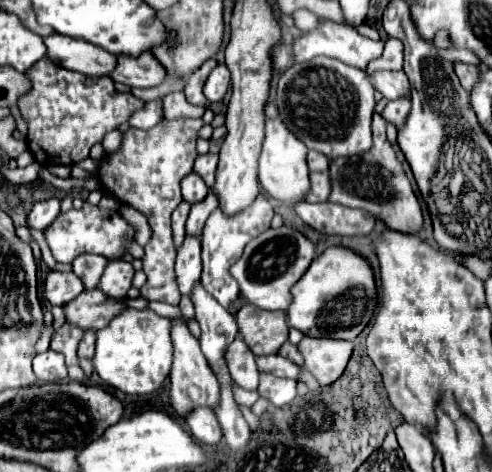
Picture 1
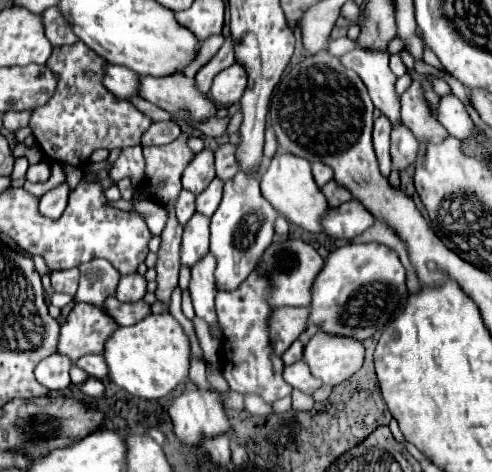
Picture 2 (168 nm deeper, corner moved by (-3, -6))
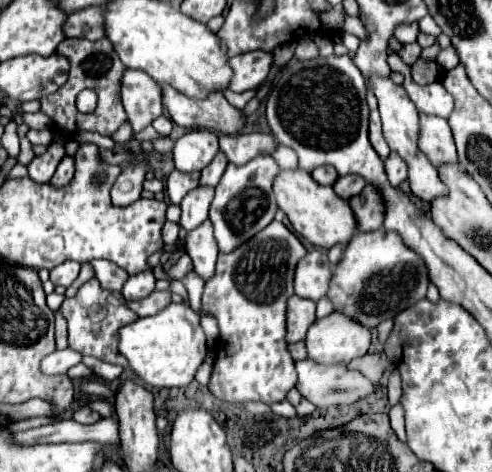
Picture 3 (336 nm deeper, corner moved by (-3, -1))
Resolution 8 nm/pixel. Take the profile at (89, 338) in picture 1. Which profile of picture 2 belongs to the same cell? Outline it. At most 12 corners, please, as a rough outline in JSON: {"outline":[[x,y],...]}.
{"outline":[[99,354],[79,358],[77,366],[93,378],[107,378]]}

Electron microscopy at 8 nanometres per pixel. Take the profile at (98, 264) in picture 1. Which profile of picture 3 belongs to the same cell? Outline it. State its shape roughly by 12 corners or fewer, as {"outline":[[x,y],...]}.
{"outline":[[93,261],[103,289],[121,291],[129,273],[109,261]]}

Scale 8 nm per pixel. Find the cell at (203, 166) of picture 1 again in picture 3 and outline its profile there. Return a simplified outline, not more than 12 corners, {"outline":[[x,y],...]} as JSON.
{"outline":[[265,133],[221,135],[221,151],[235,165],[273,153]]}

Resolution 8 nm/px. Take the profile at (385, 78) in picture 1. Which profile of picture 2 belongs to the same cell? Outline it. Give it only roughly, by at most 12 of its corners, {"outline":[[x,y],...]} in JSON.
{"outline":[[417,80],[401,94],[401,120],[419,142],[441,142]]}

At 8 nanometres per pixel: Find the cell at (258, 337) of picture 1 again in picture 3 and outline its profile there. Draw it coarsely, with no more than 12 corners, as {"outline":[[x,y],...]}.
{"outline":[[315,301],[287,303],[287,343],[303,341],[315,321]]}

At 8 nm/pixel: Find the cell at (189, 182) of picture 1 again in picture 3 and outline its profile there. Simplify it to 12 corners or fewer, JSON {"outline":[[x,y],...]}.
{"outline":[[189,131],[175,141],[175,169],[201,171],[219,151],[213,131]]}

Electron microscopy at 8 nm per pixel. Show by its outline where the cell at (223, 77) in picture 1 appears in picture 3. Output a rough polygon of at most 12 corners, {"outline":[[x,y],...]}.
{"outline":[[273,53],[231,57],[231,91],[257,89],[273,67]]}

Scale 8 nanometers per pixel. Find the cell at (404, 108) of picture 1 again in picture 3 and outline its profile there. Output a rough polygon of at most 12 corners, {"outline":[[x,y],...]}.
{"outline":[[389,153],[385,163],[389,183],[399,187],[407,179],[405,161]]}

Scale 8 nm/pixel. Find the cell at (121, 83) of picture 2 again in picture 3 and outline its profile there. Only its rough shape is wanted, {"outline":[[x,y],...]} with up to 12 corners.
{"outline":[[127,69],[121,97],[133,131],[163,113],[161,85]]}

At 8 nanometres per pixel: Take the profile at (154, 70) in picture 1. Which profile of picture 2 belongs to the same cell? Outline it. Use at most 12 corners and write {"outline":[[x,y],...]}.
{"outline":[[181,72],[139,76],[139,96],[193,122],[215,104]]}

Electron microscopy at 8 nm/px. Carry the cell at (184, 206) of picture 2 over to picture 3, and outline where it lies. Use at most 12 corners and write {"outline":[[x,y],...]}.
{"outline":[[175,171],[167,179],[167,195],[179,205],[199,185],[201,173]]}

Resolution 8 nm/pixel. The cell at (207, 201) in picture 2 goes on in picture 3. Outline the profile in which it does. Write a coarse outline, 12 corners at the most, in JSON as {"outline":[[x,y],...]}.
{"outline":[[217,153],[213,163],[201,171],[201,185],[215,187],[227,167],[225,155]]}

